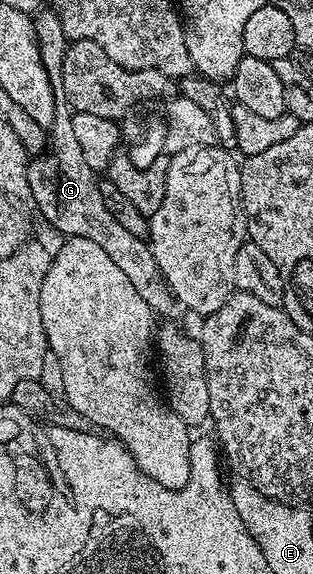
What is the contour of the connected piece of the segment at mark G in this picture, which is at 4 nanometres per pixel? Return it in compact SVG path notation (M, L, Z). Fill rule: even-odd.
M59 100L55 104L55 120L52 126L48 127L47 138L47 149L38 153L29 163L29 195L32 202L34 201L37 204L38 212L46 218L44 221L48 225L54 226L63 235L91 240L93 243L99 244L99 248L103 248L103 252L107 252L107 256L111 256L113 263L126 274L127 280L131 280L131 284L135 284L139 296L143 296L143 300L147 300L147 304L153 310L154 315L161 316L161 314L171 313L175 308L178 309L179 303L173 297L169 286L164 280L159 280L155 256L148 241L127 232L126 228L123 228L123 225L119 224L114 216L111 216L106 205L103 204L103 195L99 190L98 171L92 170L87 165L87 160L83 160L83 152L75 141L73 114L68 102Z

